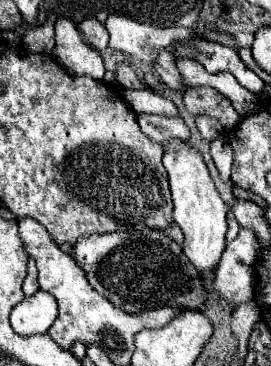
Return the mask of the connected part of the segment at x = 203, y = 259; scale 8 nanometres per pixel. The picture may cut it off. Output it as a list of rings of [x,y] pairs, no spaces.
[[[168,144],[168,150],[164,150],[164,168],[168,172],[172,200],[174,200],[174,222],[184,232],[182,250],[186,258],[194,264],[194,268],[200,272],[200,276],[206,276],[206,272],[216,270],[222,252],[226,248],[228,208],[220,198],[220,194],[216,192],[202,156],[188,144]]]

